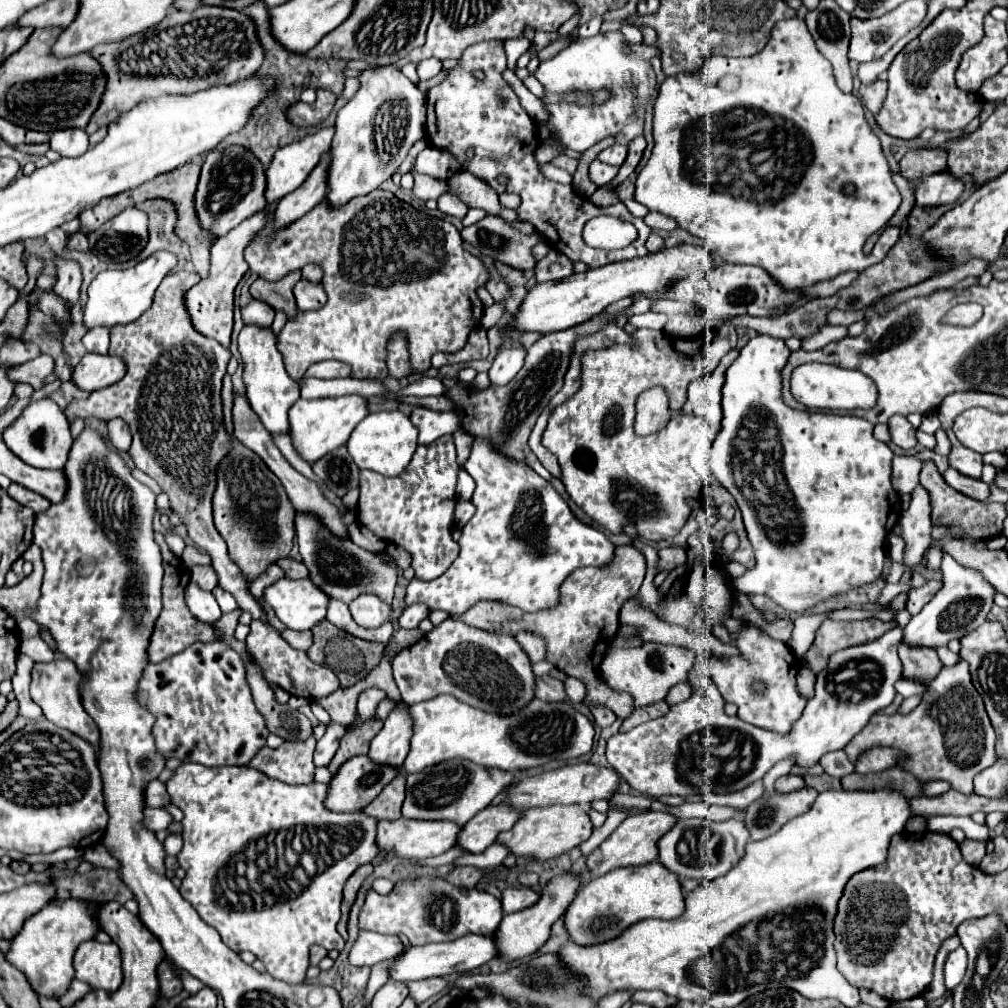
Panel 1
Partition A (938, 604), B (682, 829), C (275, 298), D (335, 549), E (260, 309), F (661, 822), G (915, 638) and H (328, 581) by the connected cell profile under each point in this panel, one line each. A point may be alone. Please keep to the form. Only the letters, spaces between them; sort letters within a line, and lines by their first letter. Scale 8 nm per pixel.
A G
B
C
D H
E
F

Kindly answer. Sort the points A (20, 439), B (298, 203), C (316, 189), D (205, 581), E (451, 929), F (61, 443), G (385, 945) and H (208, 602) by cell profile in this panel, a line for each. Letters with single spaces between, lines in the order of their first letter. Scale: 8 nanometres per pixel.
A F
B C
D
E
G
H

